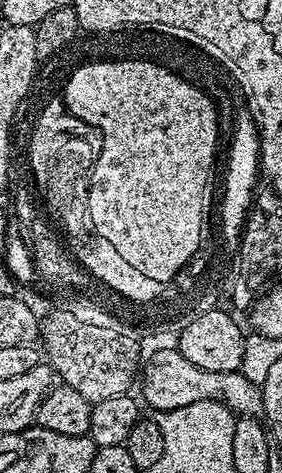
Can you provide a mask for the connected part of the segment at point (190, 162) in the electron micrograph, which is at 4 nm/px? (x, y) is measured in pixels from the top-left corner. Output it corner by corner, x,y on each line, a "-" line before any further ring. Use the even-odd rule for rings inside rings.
93,59
90,65
81,65
66,80
63,85
63,105
67,113
81,121
85,121
90,127
105,132
105,158
98,165
98,174
101,176
99,183
95,183
97,191
94,198
95,213
102,221
103,231
117,245
117,249
125,252
125,257
135,259
139,267
147,267
150,275
159,275
164,270
181,265
181,261
190,255
197,245
197,225
201,210
206,207
207,198
205,192
209,189
209,172
213,169
213,156
217,153
218,116
217,106
214,100
199,85
189,82
180,72
166,69
153,59
108,60

